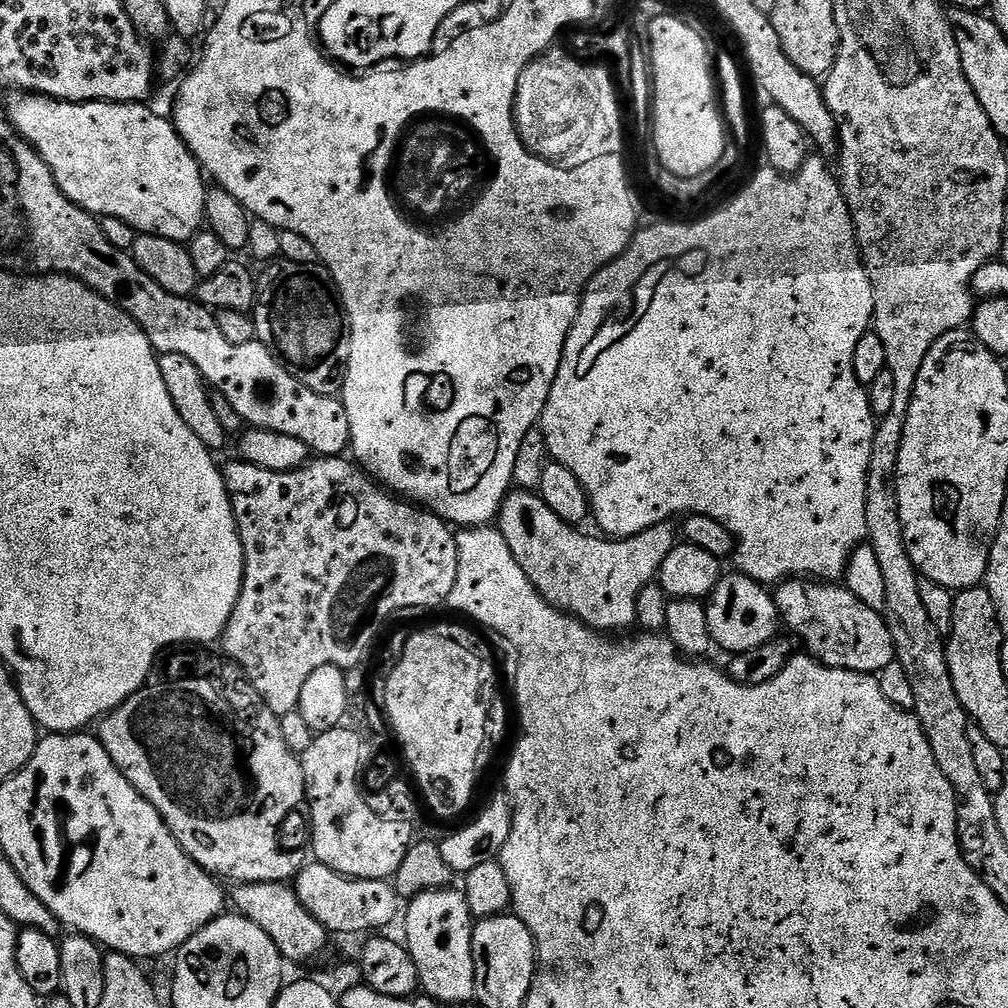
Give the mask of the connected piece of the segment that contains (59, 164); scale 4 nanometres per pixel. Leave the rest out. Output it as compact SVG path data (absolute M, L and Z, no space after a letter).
M35 94L25 95L12 108L12 116L10 115L10 123L33 148L36 149L38 155L44 159L46 166L52 171L52 176L56 179L56 185L64 192L66 198L70 199L84 211L89 212L96 218L105 216L113 216L114 218L122 218L122 222L126 222L131 228L135 228L137 233L146 236L161 236L167 240L173 240L176 244L184 244L192 239L197 232L201 231L202 225L205 223L204 207L206 206L206 198L208 197L208 188L206 181L206 173L200 167L200 163L194 158L192 151L186 146L184 139L178 134L175 123L171 119L168 120L164 116L159 116L152 108L147 108L147 103L137 102L134 104L108 104L104 100L95 100L89 104L71 104L65 100L51 100L48 96L37 96Z

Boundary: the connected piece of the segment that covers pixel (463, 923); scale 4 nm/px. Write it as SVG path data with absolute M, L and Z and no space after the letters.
M455 887L436 888L407 901L403 913L404 936L409 954L414 958L423 995L442 1006L468 1004L476 1000L476 975L472 953L474 917L463 891Z

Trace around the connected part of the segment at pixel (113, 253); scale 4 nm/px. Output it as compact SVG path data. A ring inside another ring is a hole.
M100 240L100 252L104 252L104 264L100 264L100 276L96 276L93 290L134 318L150 338L152 349L160 356L183 354L190 358L209 385L226 394L226 402L238 410L245 425L296 436L298 442L316 454L349 451L352 435L343 399L323 396L295 380L291 371L273 356L265 344L253 342L234 346L234 342L226 342L222 330L218 330L215 315L209 309L187 296L175 296L162 290L162 286L141 270L129 253L118 251L106 240Z

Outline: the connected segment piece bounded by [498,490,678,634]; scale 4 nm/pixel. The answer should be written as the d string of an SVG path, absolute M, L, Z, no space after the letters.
M523 490L509 491L498 517L510 554L544 601L605 634L620 634L616 632L636 624L638 594L657 579L666 554L677 546L678 528L674 525L650 526L650 530L627 538L587 536L579 527L562 522L535 491Z

